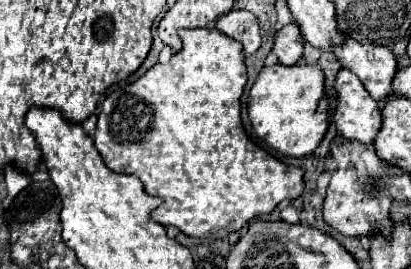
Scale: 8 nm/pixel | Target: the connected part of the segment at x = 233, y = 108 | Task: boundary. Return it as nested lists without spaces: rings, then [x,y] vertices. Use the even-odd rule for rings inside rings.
[[[185,28],[181,40],[183,48],[167,64],[155,64],[135,82],[117,84],[107,92],[97,120],[95,146],[111,170],[135,174],[147,194],[163,198],[163,204],[151,212],[155,222],[177,226],[195,238],[215,240],[241,230],[255,216],[271,212],[281,200],[301,196],[303,170],[269,156],[247,138],[241,126],[239,98],[247,82],[243,46],[207,28]]]

